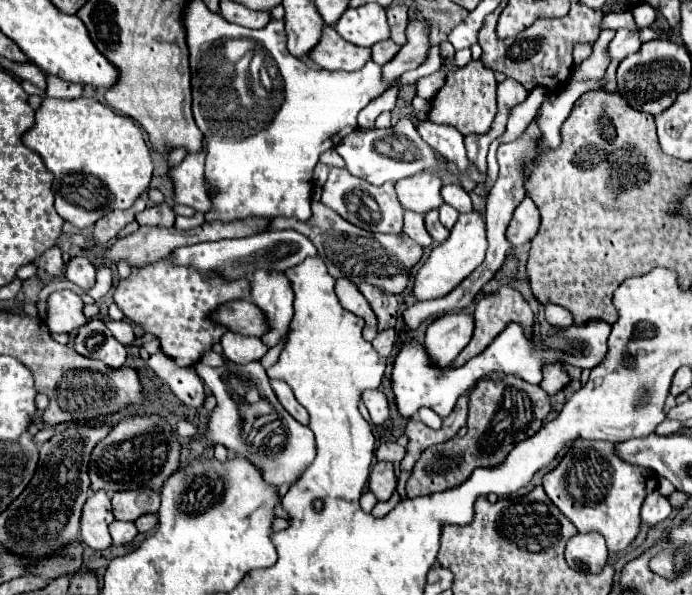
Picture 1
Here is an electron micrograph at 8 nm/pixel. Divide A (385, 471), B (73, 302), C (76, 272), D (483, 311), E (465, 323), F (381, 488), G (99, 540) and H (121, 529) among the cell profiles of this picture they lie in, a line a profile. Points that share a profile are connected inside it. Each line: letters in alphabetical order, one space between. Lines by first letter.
A F
B
C
D
E
G
H

